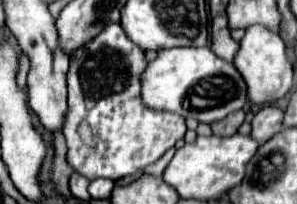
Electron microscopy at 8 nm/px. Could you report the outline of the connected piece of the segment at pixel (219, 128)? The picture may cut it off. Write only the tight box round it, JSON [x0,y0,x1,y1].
[211,110,245,136]

